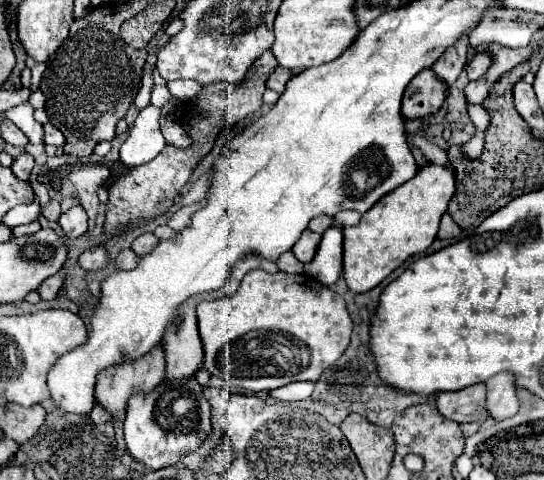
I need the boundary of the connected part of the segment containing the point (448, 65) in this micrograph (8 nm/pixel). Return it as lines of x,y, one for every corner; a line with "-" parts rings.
465,35
465,39
459,39
453,47
449,47
445,55
441,55
441,59
437,59
437,63
433,65
433,71
445,85
457,81
459,73
467,63
467,49
469,49
469,37

